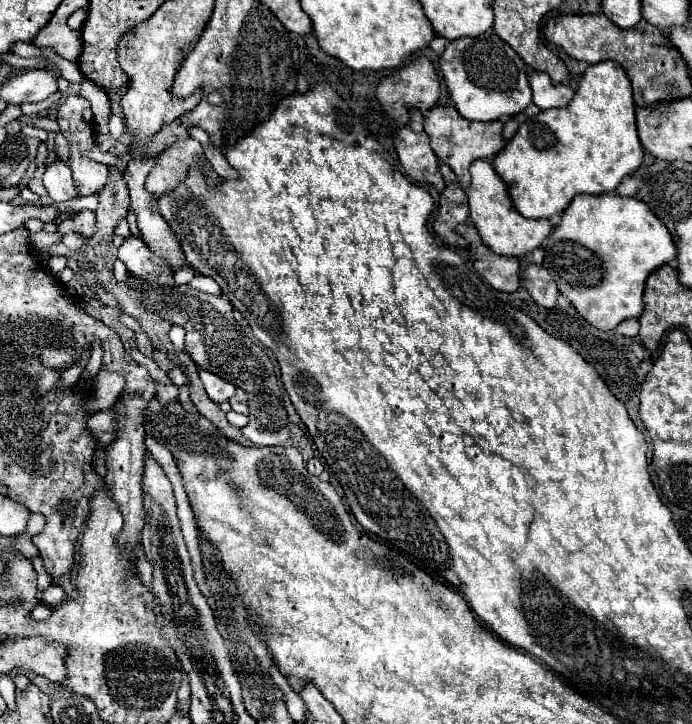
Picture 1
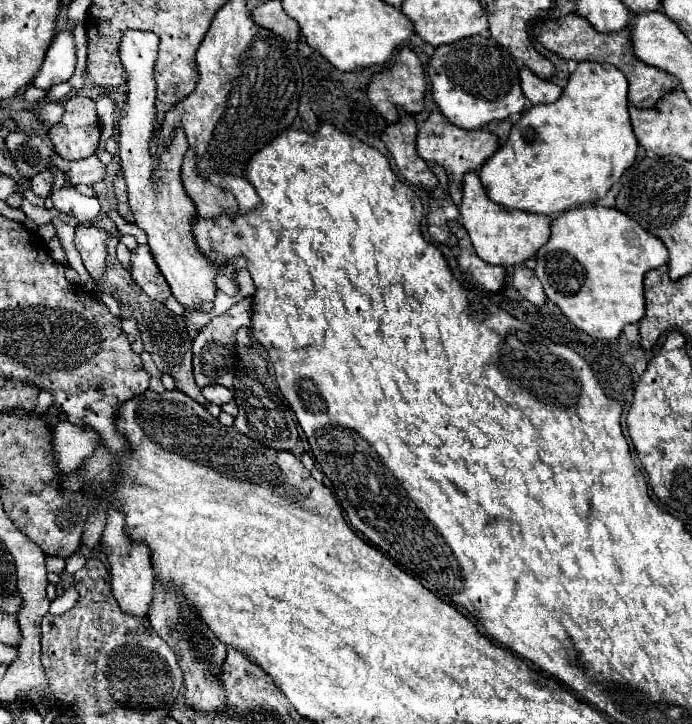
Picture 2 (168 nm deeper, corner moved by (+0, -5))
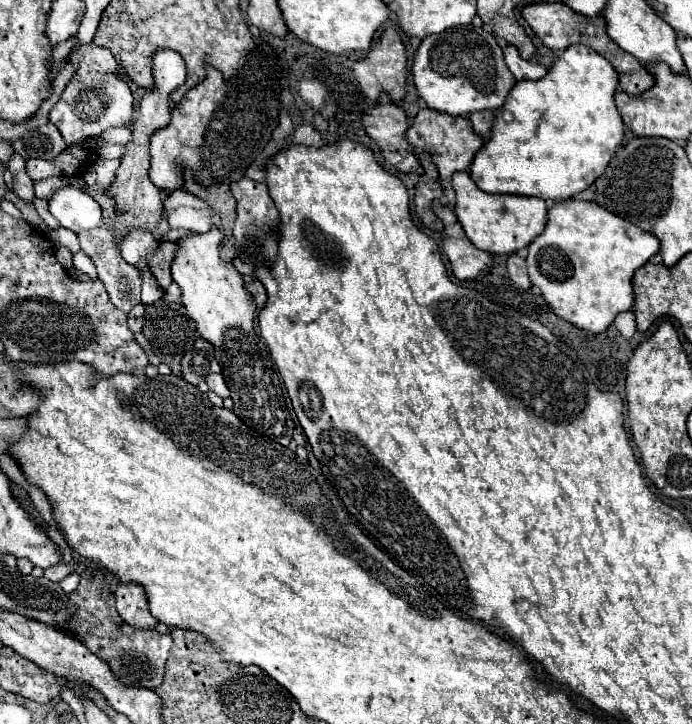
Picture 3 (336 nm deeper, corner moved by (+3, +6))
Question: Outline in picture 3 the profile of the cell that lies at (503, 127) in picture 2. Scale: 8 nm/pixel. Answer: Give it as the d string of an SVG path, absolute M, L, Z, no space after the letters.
M479 111L479 113L471 113L471 115L469 115L469 121L471 121L471 125L473 125L473 131L475 131L479 137L489 139L493 117L495 117L493 111Z

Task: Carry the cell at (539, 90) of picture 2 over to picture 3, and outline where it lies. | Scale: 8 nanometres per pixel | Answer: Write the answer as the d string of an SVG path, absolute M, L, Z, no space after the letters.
M507 45L503 49L503 57L505 57L505 65L509 67L509 71L513 73L513 77L517 81L523 81L523 79L541 79L547 73L547 69L543 65L537 65L537 63L521 59L519 53L517 53L517 49L513 45Z

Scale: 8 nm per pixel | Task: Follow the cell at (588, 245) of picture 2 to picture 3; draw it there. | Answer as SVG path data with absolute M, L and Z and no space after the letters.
M567 199L555 203L549 209L549 221L545 231L527 249L529 249L527 255L529 279L535 287L541 289L541 295L549 305L549 309L557 317L569 321L579 329L603 333L619 313L631 309L635 299L631 285L633 273L659 251L659 239L651 233L633 227L631 223L625 223L623 217L617 217L615 213L597 207L593 201Z

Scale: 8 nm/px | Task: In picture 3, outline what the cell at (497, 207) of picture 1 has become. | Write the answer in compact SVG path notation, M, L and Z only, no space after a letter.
M459 171L453 175L453 189L457 195L455 215L465 235L477 249L487 251L491 255L495 253L511 255L527 247L537 235L543 233L547 225L547 207L543 199L483 193L481 189L477 189L477 185L473 185L473 179L469 179L467 171Z

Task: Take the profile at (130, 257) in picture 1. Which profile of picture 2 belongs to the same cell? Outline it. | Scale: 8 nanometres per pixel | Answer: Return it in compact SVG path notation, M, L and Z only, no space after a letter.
M138 246L136 250L132 250L130 276L152 300L166 302L166 298L172 294L168 282L164 280L162 272L156 268L156 262L152 260L148 246Z

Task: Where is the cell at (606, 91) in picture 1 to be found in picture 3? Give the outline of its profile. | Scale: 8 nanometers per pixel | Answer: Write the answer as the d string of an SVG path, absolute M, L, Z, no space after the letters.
M569 45L543 79L517 81L505 99L505 105L495 114L491 139L477 151L471 163L469 175L475 185L485 193L527 195L553 201L571 199L593 185L605 171L625 133L613 101L617 83L617 73L611 63L587 45Z

